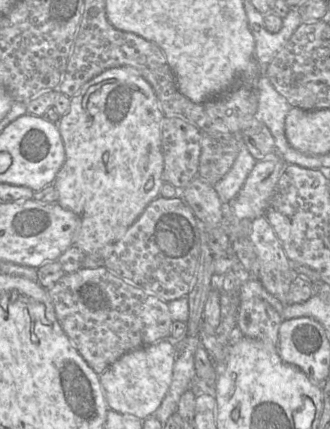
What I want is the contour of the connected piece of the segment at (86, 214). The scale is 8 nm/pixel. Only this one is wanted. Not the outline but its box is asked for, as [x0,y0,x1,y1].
[53,67,165,255]

